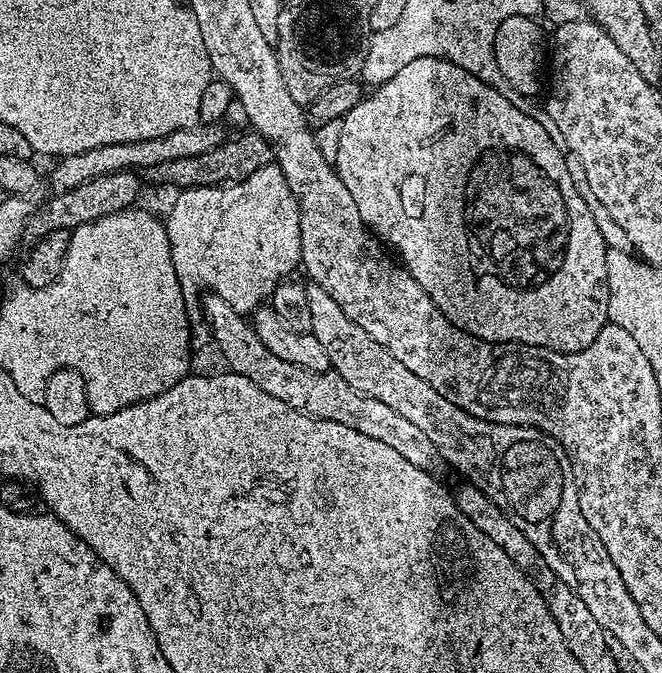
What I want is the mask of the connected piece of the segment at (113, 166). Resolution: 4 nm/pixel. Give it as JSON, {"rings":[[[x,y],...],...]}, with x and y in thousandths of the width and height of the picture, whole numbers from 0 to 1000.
{"rings":[[[331,183],[296,184],[290,190],[270,190],[266,196],[245,199],[245,205],[221,205],[208,211],[178,211],[148,217],[142,223],[130,223],[124,229],[98,232],[83,239],[85,251],[79,256],[80,281],[98,285],[112,276],[124,276],[154,259],[192,256],[195,253],[216,253],[227,247],[242,247],[245,241],[263,241],[263,235],[293,235],[323,223],[338,212],[341,198],[332,192]]]}

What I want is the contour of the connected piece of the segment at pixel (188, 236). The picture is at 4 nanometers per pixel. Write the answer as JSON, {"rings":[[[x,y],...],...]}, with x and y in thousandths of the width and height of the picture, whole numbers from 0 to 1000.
{"rings":[[[412,241],[384,253],[369,267],[304,279],[279,279],[251,319],[254,357],[260,361],[263,401],[279,418],[304,422],[322,440],[364,467],[379,467],[409,441],[426,413],[456,392],[458,360],[453,357],[453,306],[435,276],[423,245]]]}

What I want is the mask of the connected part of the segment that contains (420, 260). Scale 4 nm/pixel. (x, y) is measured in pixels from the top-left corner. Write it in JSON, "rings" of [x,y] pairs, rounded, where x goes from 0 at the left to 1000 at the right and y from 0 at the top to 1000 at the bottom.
{"rings":[[[654,83],[631,86],[607,98],[607,104],[601,104],[589,122],[573,126],[563,135],[568,137],[563,143],[562,138],[551,141],[550,149],[541,152],[541,158],[535,158],[535,163],[529,163],[529,169],[520,174],[520,198],[515,195],[511,202],[505,248],[514,257],[523,282],[535,288],[551,334],[582,364],[594,363],[598,367],[597,379],[618,407],[647,432],[660,455],[680,471],[683,480],[742,511],[799,511],[838,523],[876,523],[891,514],[891,508],[897,508],[914,481],[920,480],[915,407],[920,366],[906,345],[902,316],[894,316],[896,305],[888,305],[882,299],[884,287],[870,281],[870,267],[852,239],[853,227],[837,207],[835,198],[826,189],[822,192],[807,174],[796,172],[782,156],[772,155],[755,134],[733,119],[724,119],[683,89]]]}

